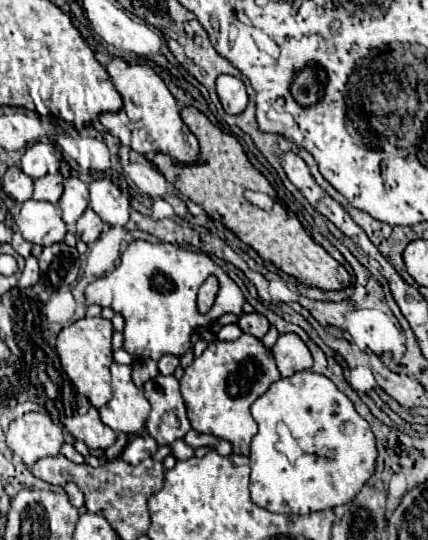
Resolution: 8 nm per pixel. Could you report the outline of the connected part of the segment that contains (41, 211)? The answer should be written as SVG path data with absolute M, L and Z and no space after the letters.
M26 200L20 208L16 224L24 236L24 240L40 246L52 246L62 242L68 226L60 218L60 210L50 202Z

